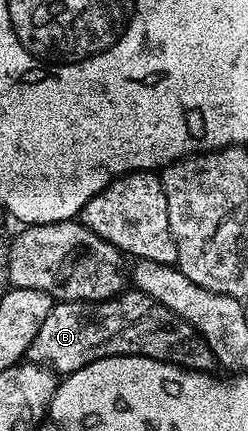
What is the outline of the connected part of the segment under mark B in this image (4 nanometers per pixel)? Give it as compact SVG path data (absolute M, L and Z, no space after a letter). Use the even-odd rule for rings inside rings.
M125 291L105 301L56 301L46 319L42 319L42 325L34 335L26 357L29 362L43 365L60 375L70 375L84 365L107 357L149 357L169 361L182 369L201 371L215 370L218 365L206 339L193 325L186 323L186 319L174 315L170 307L150 299L139 291Z

